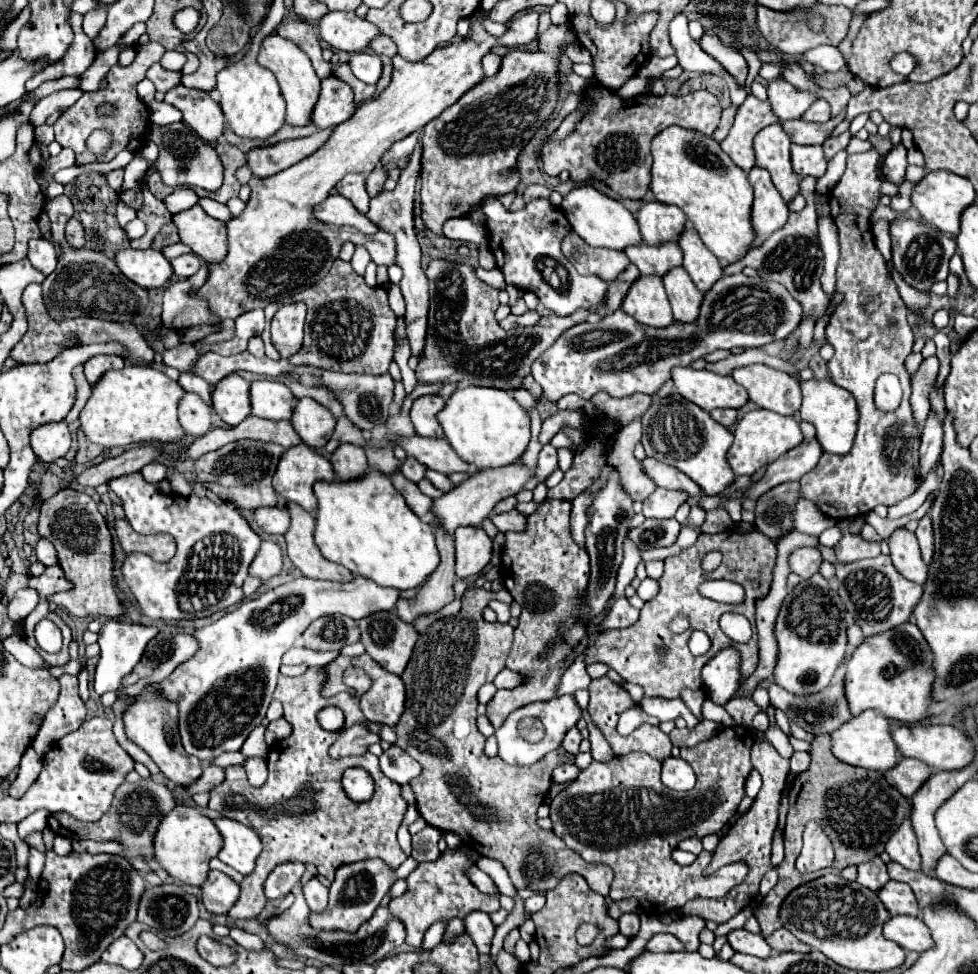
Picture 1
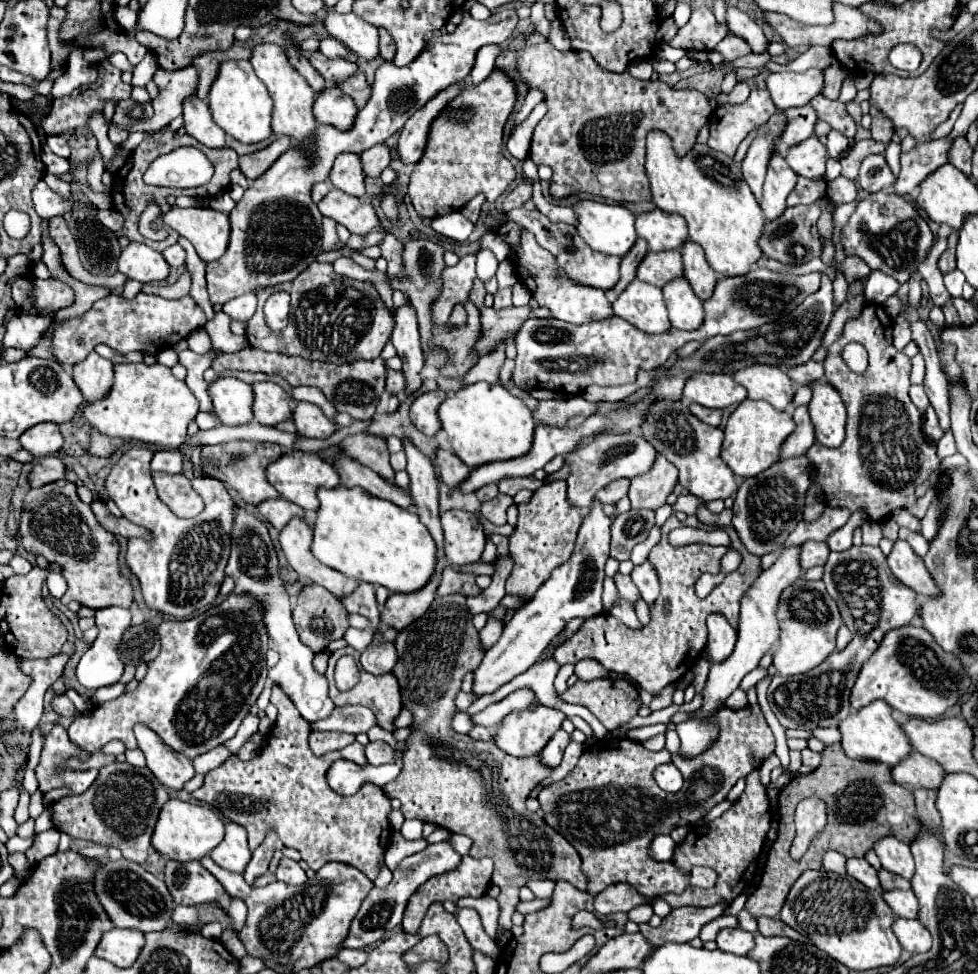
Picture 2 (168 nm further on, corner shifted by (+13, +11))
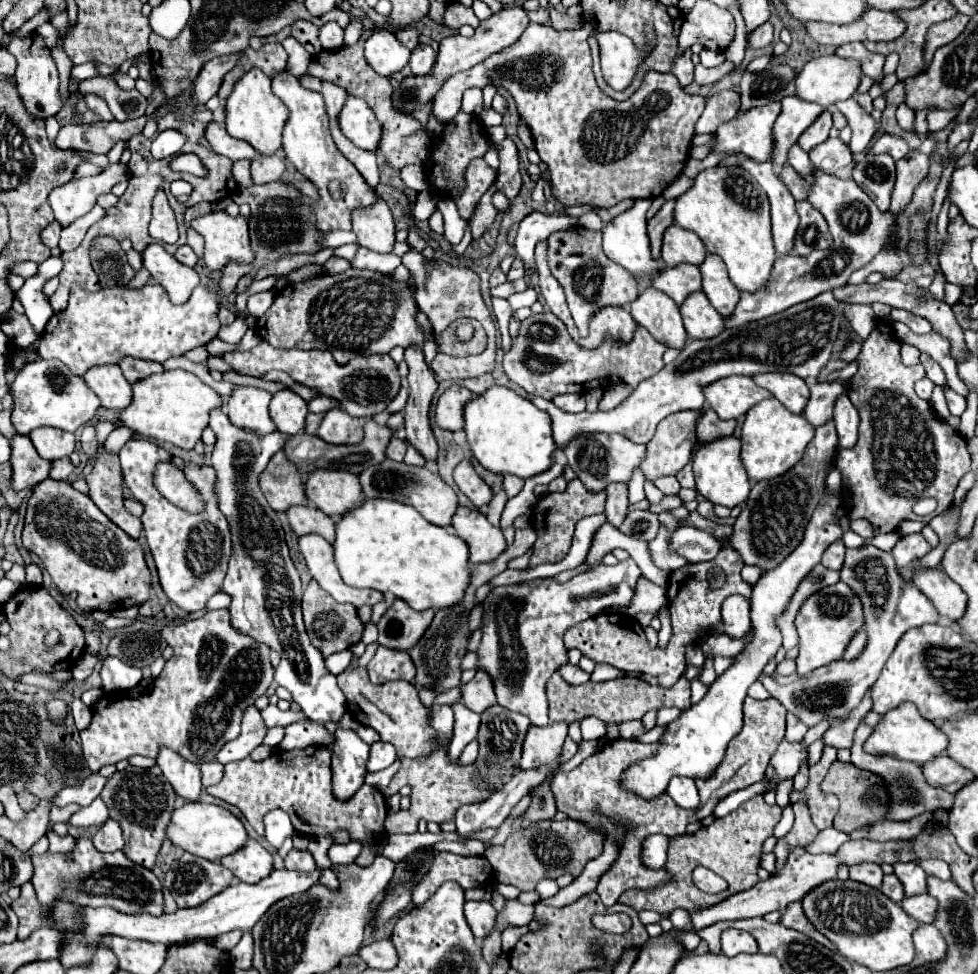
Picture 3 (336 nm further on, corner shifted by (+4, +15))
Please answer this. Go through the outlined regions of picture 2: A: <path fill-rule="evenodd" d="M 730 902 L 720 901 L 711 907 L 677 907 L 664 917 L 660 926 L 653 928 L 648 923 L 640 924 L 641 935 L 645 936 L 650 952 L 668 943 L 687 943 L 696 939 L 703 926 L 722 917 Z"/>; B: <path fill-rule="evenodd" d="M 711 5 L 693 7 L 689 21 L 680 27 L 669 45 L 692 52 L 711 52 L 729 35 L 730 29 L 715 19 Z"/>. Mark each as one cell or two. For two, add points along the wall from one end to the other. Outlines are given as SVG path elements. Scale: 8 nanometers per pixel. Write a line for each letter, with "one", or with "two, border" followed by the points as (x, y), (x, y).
A: one
B: one

